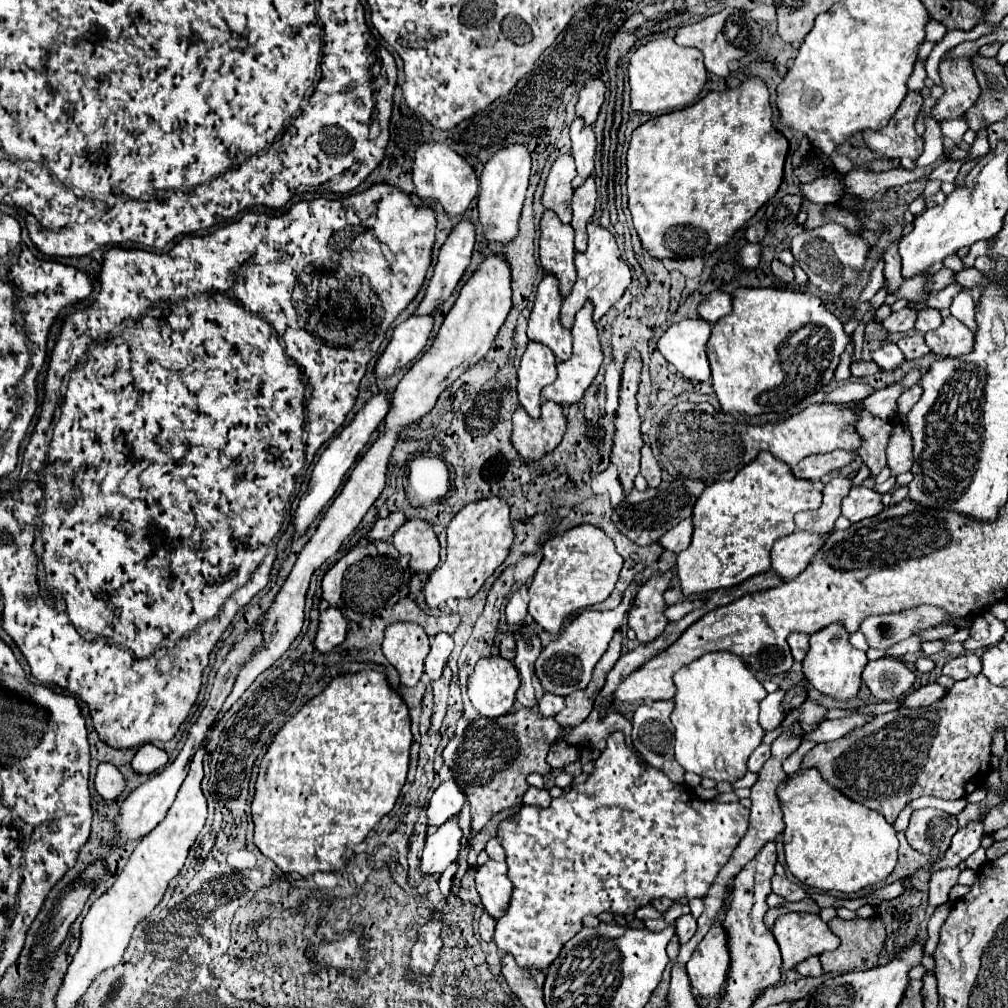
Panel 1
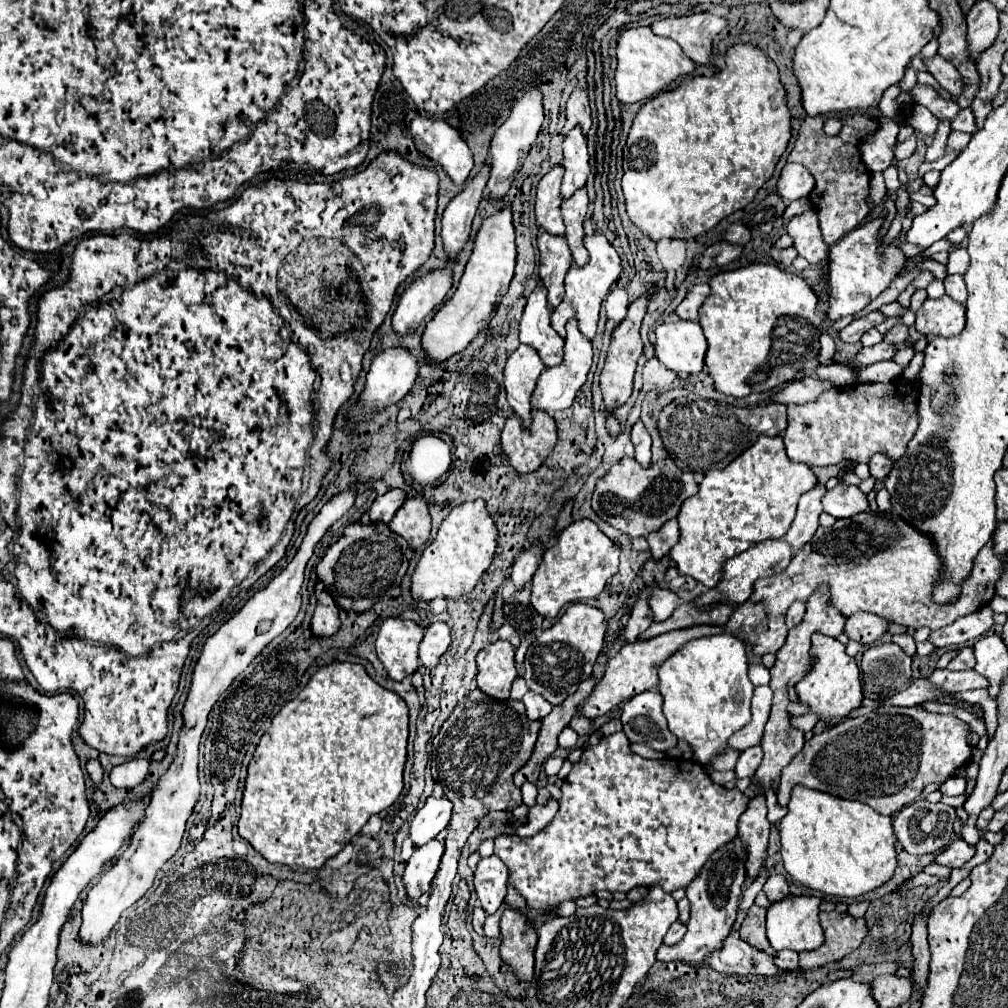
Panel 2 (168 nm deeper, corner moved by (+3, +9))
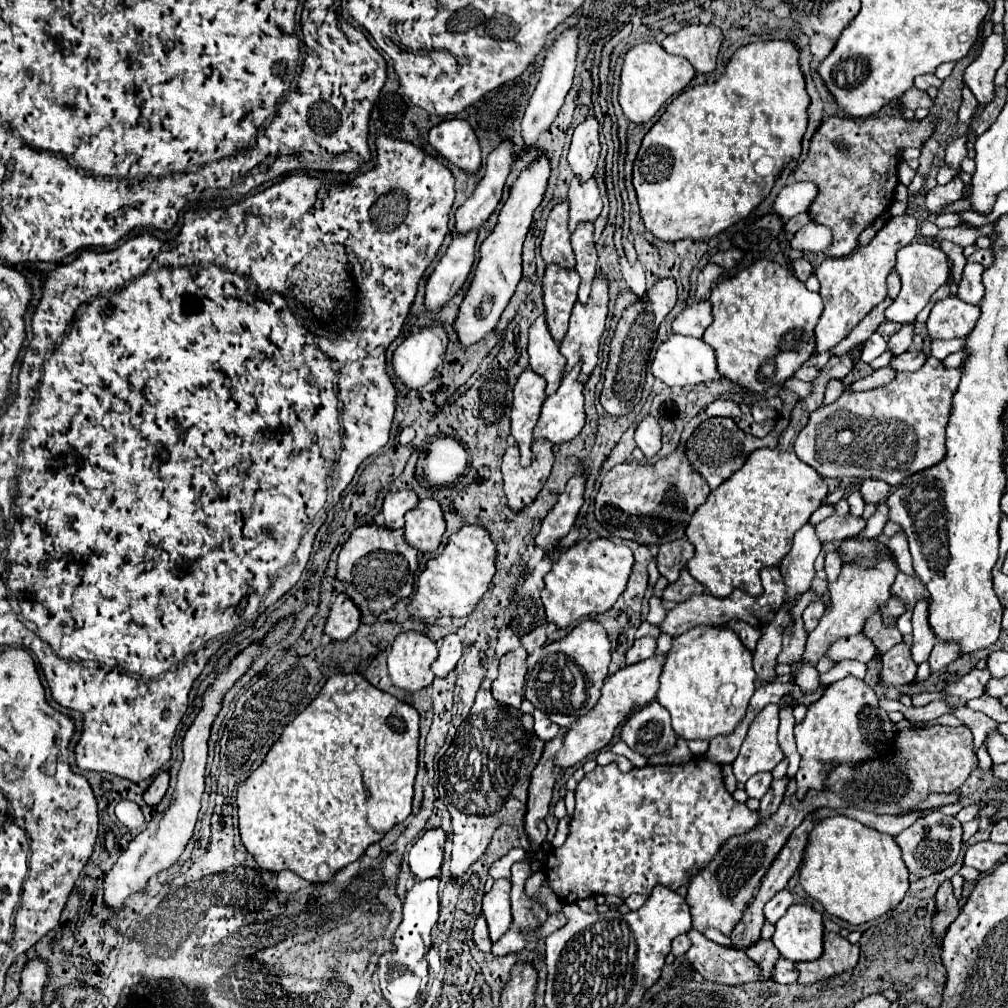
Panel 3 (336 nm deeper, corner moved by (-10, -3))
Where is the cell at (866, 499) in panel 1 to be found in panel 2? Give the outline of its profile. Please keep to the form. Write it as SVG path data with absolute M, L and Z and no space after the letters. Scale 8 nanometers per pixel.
M837 484L823 498L823 510L827 514L833 514L835 518L851 518L859 512L865 512L867 508L867 496L859 490L859 486Z

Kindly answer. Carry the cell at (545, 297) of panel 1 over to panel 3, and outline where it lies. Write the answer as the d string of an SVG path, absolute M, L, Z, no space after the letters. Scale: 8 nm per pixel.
M542 316L530 326L528 354L530 354L530 368L546 380L546 396L554 394L560 386L566 358L560 354L554 338L550 338L550 332L546 330L546 322Z

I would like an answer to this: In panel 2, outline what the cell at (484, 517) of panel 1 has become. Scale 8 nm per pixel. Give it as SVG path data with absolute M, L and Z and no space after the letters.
M473 500L455 506L441 522L435 540L423 550L421 560L417 562L417 568L411 576L411 596L415 600L429 602L437 596L457 598L469 594L479 582L481 574L491 566L497 538L499 530L487 510L485 500Z

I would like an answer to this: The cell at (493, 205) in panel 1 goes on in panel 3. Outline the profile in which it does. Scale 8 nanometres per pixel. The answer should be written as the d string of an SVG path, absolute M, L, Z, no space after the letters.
M568 26L556 40L554 44L548 48L546 52L546 60L542 64L542 72L540 72L540 82L530 98L530 104L526 108L526 114L522 118L522 136L526 140L526 146L530 146L538 134L542 134L546 128L550 128L550 124L554 122L558 110L564 104L564 96L568 94L570 86L572 86L572 78L574 78L574 70L576 70L576 52L578 52L578 36L580 36L580 28Z

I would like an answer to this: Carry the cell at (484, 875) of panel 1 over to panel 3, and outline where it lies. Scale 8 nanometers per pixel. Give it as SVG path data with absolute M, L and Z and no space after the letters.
M496 880L482 900L482 914L488 922L490 940L496 942L512 924L510 916L510 880Z

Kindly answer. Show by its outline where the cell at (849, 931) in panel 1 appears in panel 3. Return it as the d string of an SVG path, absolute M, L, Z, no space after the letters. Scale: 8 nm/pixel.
M824 932L824 952L820 958L812 962L796 962L796 970L800 972L800 984L814 984L822 982L834 974L850 970L856 966L860 956L860 944L850 944L846 938Z

